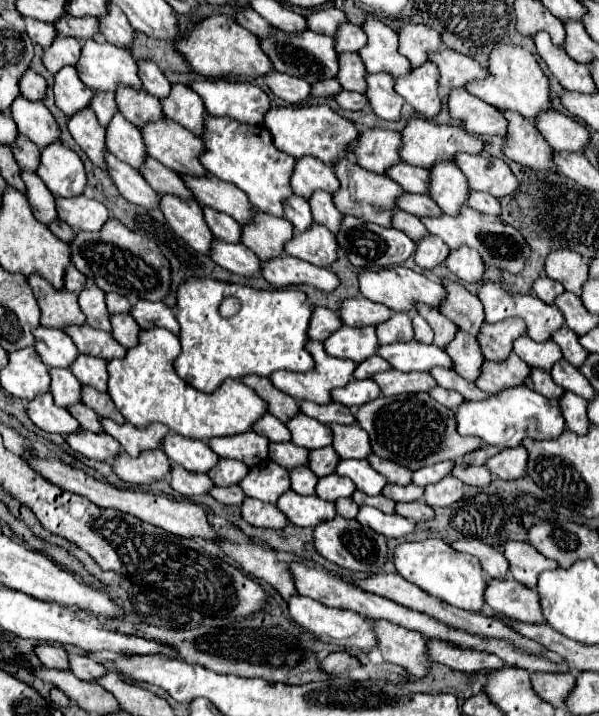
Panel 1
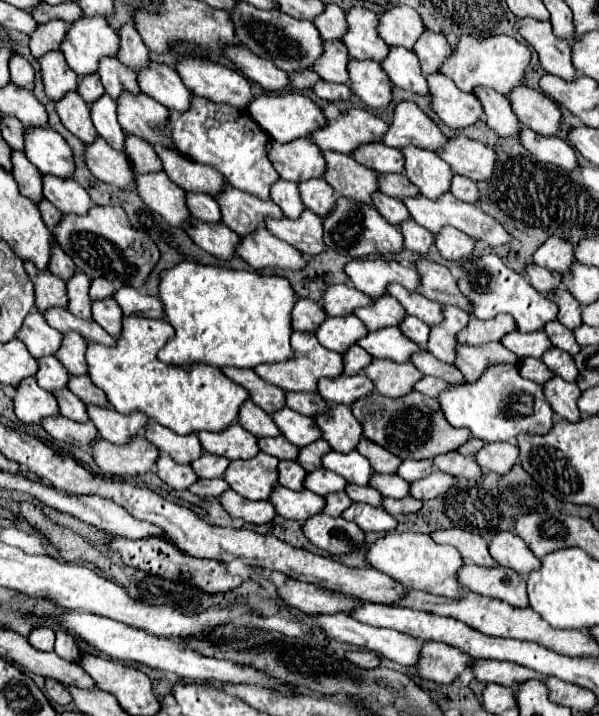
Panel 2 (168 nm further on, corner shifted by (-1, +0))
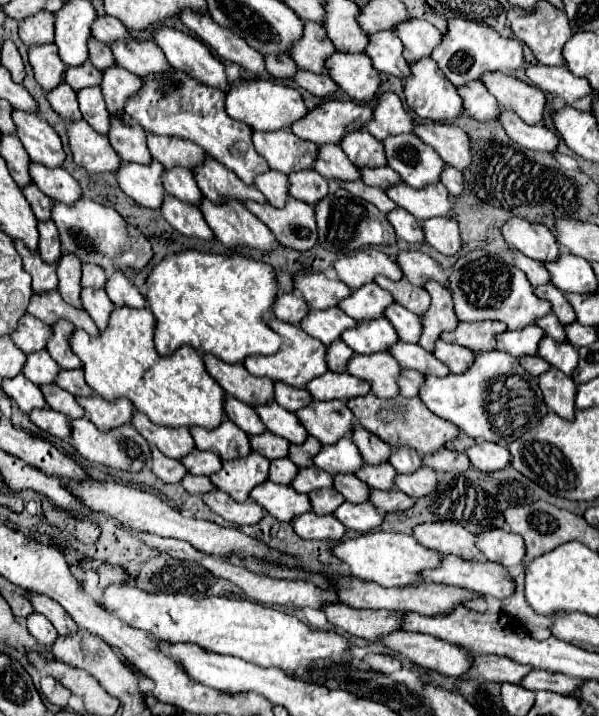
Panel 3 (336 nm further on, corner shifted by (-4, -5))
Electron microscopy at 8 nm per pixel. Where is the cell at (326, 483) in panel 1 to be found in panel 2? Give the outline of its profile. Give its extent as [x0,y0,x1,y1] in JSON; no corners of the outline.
[303,467,345,495]

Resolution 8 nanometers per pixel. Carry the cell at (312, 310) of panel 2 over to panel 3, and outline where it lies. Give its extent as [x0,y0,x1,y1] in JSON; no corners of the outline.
[274,294,310,324]

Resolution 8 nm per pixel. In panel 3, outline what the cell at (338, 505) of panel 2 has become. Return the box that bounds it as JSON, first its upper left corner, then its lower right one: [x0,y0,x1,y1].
[310,488,346,516]

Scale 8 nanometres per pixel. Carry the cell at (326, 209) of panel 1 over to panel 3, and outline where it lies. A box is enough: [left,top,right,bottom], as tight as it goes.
[288,170,328,206]

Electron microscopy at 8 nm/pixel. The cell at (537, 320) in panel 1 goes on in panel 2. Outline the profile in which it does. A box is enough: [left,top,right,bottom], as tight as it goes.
[457,253,557,333]

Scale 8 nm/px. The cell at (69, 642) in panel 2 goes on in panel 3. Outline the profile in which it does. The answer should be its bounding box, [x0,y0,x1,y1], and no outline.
[30,594,78,636]

